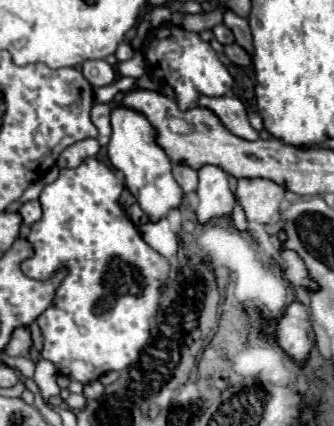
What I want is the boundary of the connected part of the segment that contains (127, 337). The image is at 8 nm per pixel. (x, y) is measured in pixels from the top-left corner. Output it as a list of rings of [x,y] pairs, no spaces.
[[[86,158],[78,168],[64,168],[64,170],[60,170],[60,176],[58,176],[52,184],[44,186],[44,190],[42,190],[42,194],[40,194],[40,202],[42,202],[44,214],[42,214],[42,218],[40,218],[38,222],[32,224],[32,232],[28,234],[28,240],[34,244],[34,256],[32,256],[30,260],[26,260],[26,262],[20,264],[20,268],[22,268],[22,272],[24,272],[26,276],[36,278],[36,280],[46,280],[46,278],[50,278],[50,276],[54,274],[54,260],[66,260],[66,264],[68,264],[68,276],[64,278],[64,282],[62,282],[60,288],[56,290],[56,304],[54,304],[52,308],[48,308],[36,322],[38,322],[38,326],[40,326],[40,330],[42,330],[42,336],[44,336],[44,350],[42,350],[42,356],[44,356],[46,360],[54,362],[56,368],[58,368],[62,374],[66,374],[70,380],[78,380],[78,382],[82,382],[82,384],[94,382],[94,380],[98,380],[98,378],[100,378],[102,374],[106,374],[106,372],[122,372],[124,368],[128,368],[130,364],[134,364],[134,360],[138,360],[142,348],[148,344],[148,338],[150,338],[150,320],[154,318],[154,314],[156,314],[156,310],[158,310],[158,304],[160,304],[160,298],[162,298],[162,288],[164,288],[164,284],[166,284],[166,280],[168,280],[168,274],[170,274],[170,264],[168,264],[168,260],[166,260],[162,254],[158,254],[156,250],[152,250],[152,248],[142,240],[138,228],[136,228],[136,226],[130,222],[130,218],[124,214],[124,210],[122,210],[122,206],[120,206],[120,202],[118,202],[122,190],[124,190],[124,184],[114,176],[114,172],[112,172],[106,164],[102,164],[102,162],[96,160],[96,158]]]

